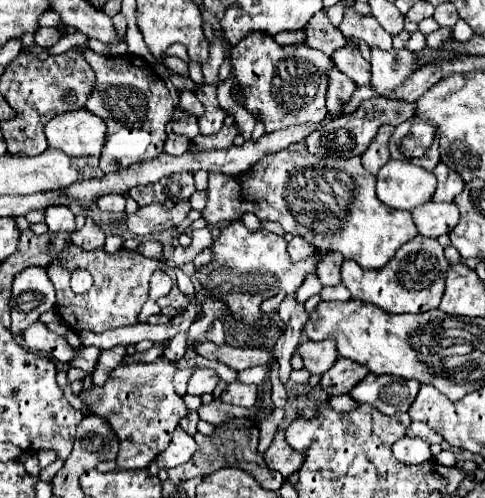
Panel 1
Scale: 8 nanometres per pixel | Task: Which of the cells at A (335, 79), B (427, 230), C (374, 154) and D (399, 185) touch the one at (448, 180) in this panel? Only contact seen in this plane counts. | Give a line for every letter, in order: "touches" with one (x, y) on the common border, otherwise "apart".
A: apart
B: touches (441, 202)
C: apart
D: touches (436, 184)

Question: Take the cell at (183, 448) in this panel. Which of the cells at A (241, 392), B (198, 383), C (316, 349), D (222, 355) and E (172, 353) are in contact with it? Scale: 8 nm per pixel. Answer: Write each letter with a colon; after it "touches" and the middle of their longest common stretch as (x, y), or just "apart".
A: apart
B: apart
C: apart
D: apart
E: apart

